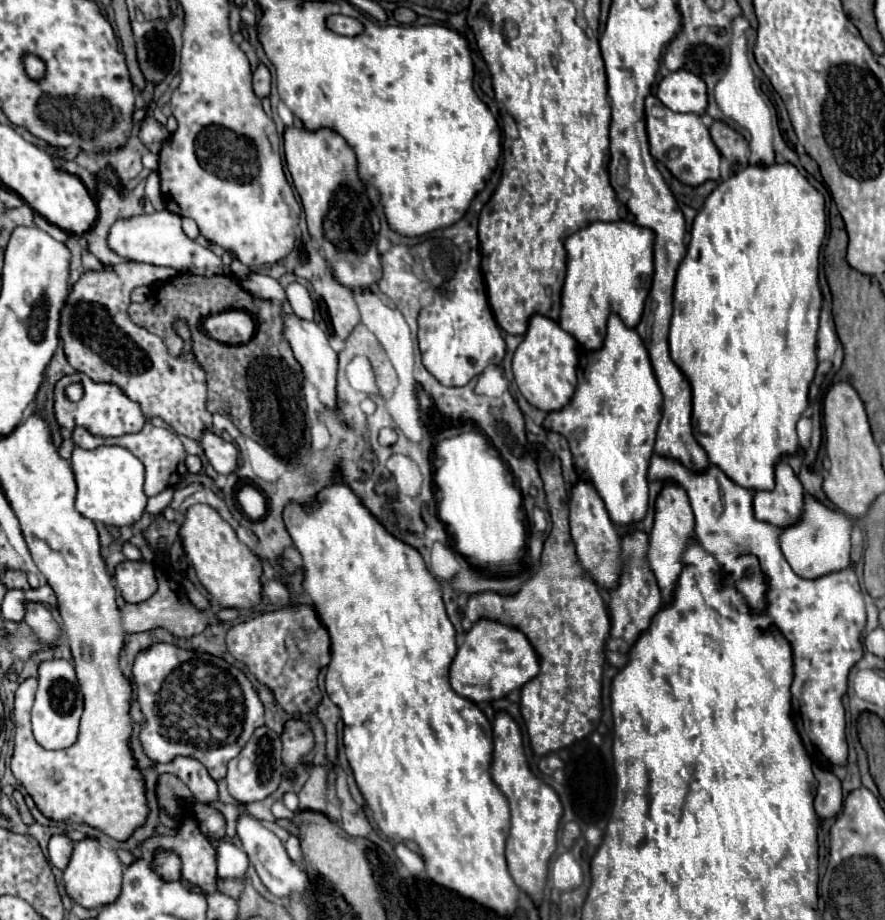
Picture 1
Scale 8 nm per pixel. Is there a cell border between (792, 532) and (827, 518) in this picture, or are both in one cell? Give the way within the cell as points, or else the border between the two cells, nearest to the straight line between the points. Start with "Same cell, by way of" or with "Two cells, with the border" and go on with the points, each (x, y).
Same cell, by way of (810, 526)

